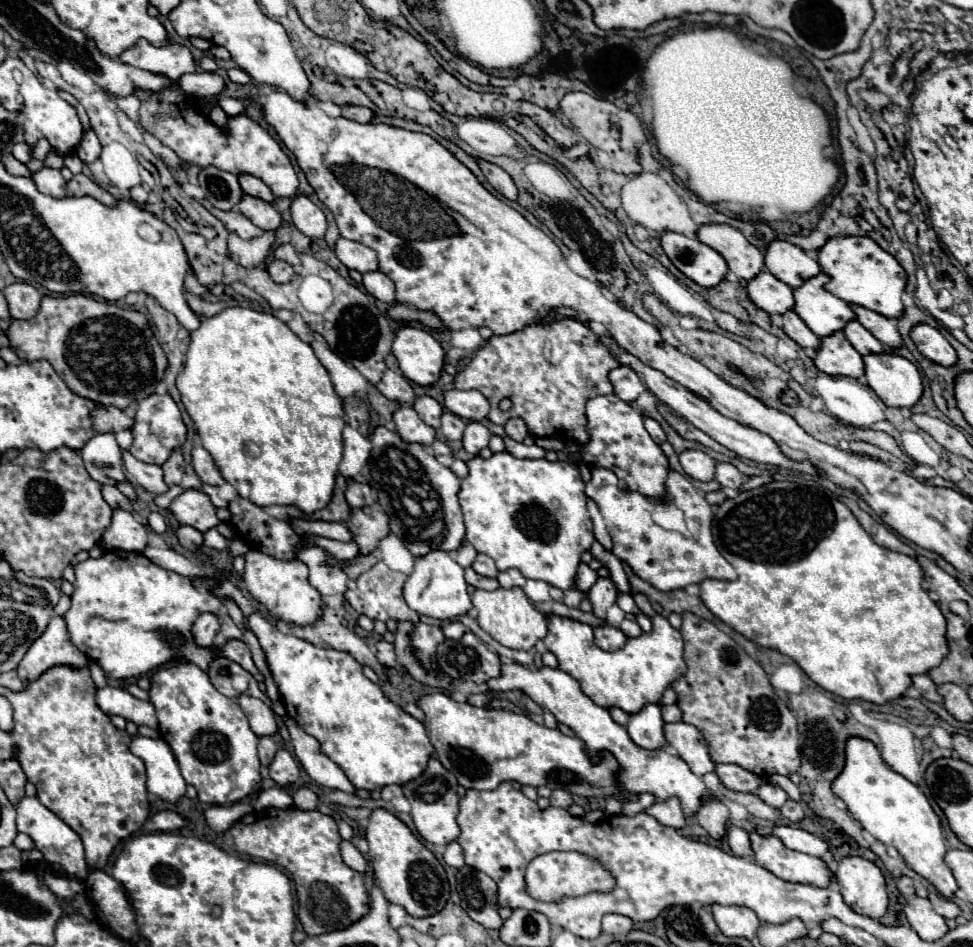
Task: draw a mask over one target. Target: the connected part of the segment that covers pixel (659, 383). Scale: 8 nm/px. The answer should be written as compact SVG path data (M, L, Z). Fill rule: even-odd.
M602 336L600 340L602 340L610 350L612 350L614 358L616 358L620 364L630 366L630 368L634 368L636 372L644 372L646 386L648 386L648 390L650 390L652 394L656 394L664 404L668 404L674 412L678 412L680 416L684 416L690 424L694 424L696 428L700 428L702 432L706 432L708 436L712 436L716 442L720 442L720 444L724 444L726 448L734 450L740 458L756 460L756 462L762 462L762 464L774 464L774 466L780 466L780 468L792 468L792 470L798 470L798 472L816 474L816 470L814 470L814 466L812 466L810 462L792 462L792 460L788 460L788 458L780 452L780 448L776 446L776 442L774 442L772 438L768 438L766 434L762 434L762 432L758 432L758 430L754 430L754 428L742 426L742 424L738 424L738 422L734 422L734 420L730 420L730 418L722 416L722 414L720 414L720 412L716 412L708 402L704 402L702 398L698 398L694 392L690 392L690 390L688 390L688 388L684 388L682 384L678 384L678 382L674 382L674 380L666 378L662 372L658 372L658 370L654 370L654 368L650 368L650 366L642 364L636 356L628 354L626 350L622 350L620 346L616 346L616 344L614 344L612 340L608 340L606 336Z

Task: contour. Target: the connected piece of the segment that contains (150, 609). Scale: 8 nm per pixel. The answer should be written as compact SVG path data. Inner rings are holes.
M106 552L98 560L88 558L76 566L72 606L64 614L64 620L74 646L100 664L108 678L120 680L148 674L172 660L186 660L208 672L210 662L216 656L224 656L238 662L258 682L264 682L248 644L242 640L228 640L220 650L200 648L200 644L192 640L192 624L196 618L202 612L218 612L220 604L212 592L192 588L186 576L152 564L140 552ZM84 616L92 616L92 620L84 620ZM96 616L108 620L96 620ZM112 620L116 620L116 624L112 624Z

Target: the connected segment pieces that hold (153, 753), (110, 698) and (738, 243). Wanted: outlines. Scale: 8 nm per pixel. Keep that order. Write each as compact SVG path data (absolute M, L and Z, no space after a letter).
M136 736L130 744L132 754L140 756L146 764L148 792L158 794L168 802L178 802L186 792L186 782L180 774L178 762L164 738Z
M104 686L98 688L96 692L96 702L98 706L114 716L124 716L126 720L140 724L146 724L154 730L158 730L158 720L156 720L156 710L152 708L152 704L148 700L138 700L134 698L130 692L126 692L124 688L114 688L114 686Z
M702 224L698 240L722 254L728 268L742 280L752 280L764 268L764 254L730 224Z

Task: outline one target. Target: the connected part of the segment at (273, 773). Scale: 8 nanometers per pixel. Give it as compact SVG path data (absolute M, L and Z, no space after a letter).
M280 748L276 752L276 756L270 764L270 778L280 786L288 786L288 784L298 782L300 770L298 770L298 764L296 764L294 756L288 750Z

